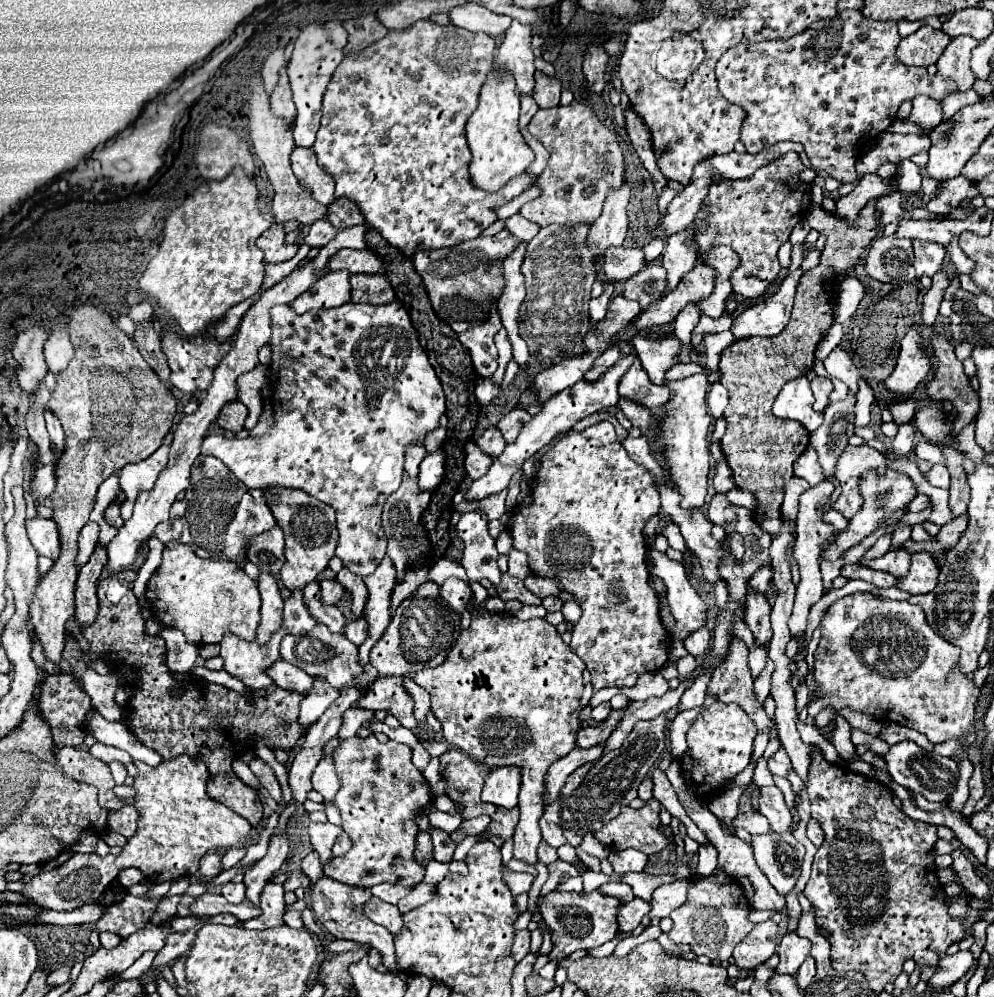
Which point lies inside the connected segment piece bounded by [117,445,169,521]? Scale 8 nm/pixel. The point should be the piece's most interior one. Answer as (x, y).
(136, 477)

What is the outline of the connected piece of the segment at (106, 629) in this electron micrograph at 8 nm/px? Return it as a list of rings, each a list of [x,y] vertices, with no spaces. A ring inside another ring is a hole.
[[[133,571],[109,575],[97,583],[99,613],[95,623],[83,629],[83,637],[91,643],[91,653],[83,655],[83,659],[87,661],[99,657],[107,661],[123,685],[133,687],[135,695],[123,707],[123,719],[143,745],[161,753],[163,759],[173,759],[185,753],[203,761],[211,771],[211,779],[207,781],[207,795],[231,807],[253,827],[257,827],[263,819],[259,795],[233,773],[231,761],[253,747],[255,739],[259,737],[263,737],[271,747],[291,751],[299,737],[303,737],[307,731],[307,727],[303,727],[297,719],[299,705],[305,695],[269,685],[263,689],[263,693],[249,689],[253,699],[247,701],[243,695],[229,691],[223,685],[207,681],[185,681],[185,693],[181,697],[173,697],[169,689],[181,683],[175,681],[173,673],[165,665],[165,641],[157,635],[145,635],[145,621],[139,613],[139,605],[133,595],[133,583],[127,577],[129,573]],[[283,721],[291,721],[291,725],[283,729]]]

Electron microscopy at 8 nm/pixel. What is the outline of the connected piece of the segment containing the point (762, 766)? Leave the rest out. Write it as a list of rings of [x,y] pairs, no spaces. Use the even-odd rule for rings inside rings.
[[[763,757],[757,761],[757,769],[755,769],[753,783],[755,783],[757,787],[763,787],[763,785],[773,785],[773,775],[771,775],[771,771],[767,769],[767,761],[765,761]]]

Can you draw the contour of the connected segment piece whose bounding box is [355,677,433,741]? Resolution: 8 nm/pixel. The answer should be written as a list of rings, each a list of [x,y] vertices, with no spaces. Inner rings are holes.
[[[379,677],[375,685],[371,685],[371,689],[367,689],[367,693],[363,693],[355,705],[371,711],[387,711],[401,723],[401,727],[407,727],[409,731],[413,731],[413,735],[419,741],[431,741],[433,735],[429,731],[419,729],[415,721],[411,697],[401,687],[401,681],[403,679],[399,677]]]

